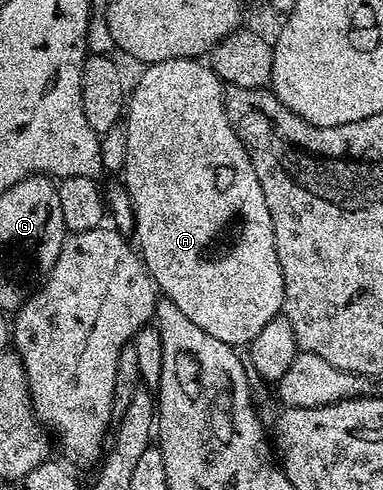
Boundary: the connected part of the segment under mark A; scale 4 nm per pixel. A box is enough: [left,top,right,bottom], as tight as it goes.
[123,58,285,348]

